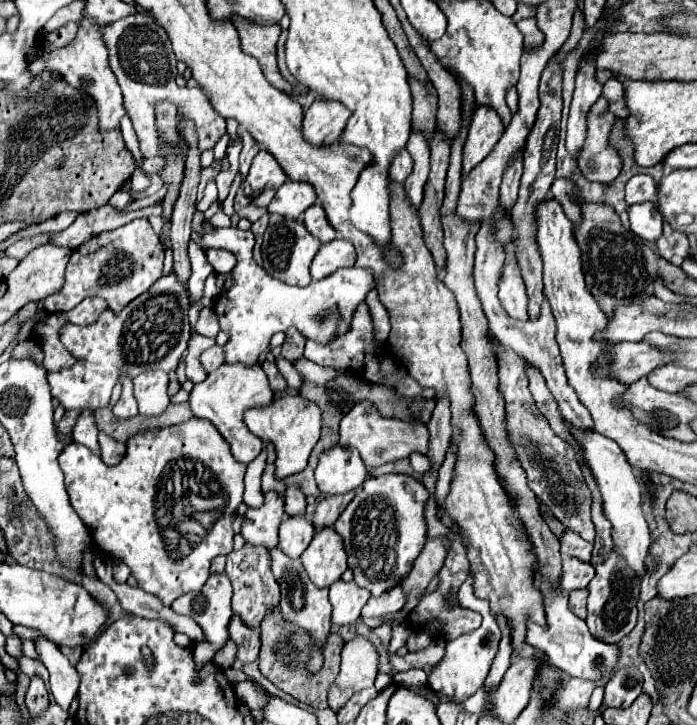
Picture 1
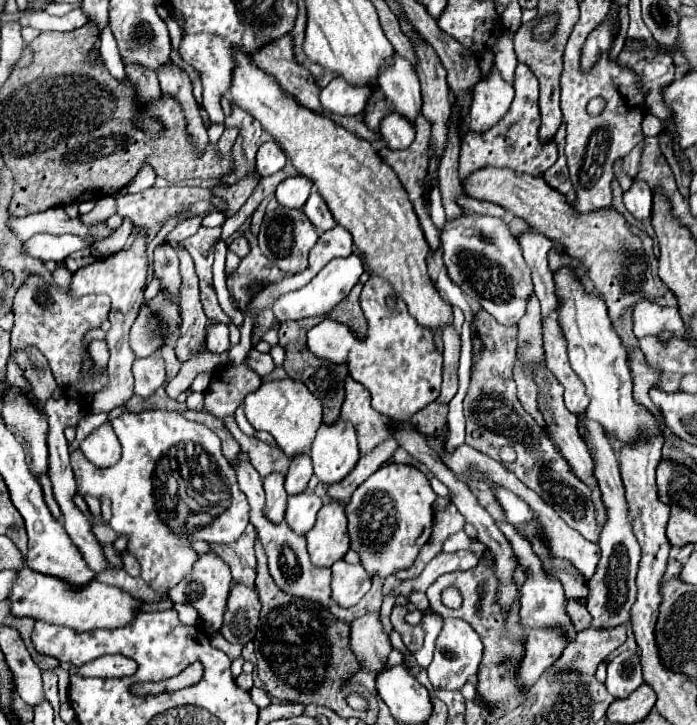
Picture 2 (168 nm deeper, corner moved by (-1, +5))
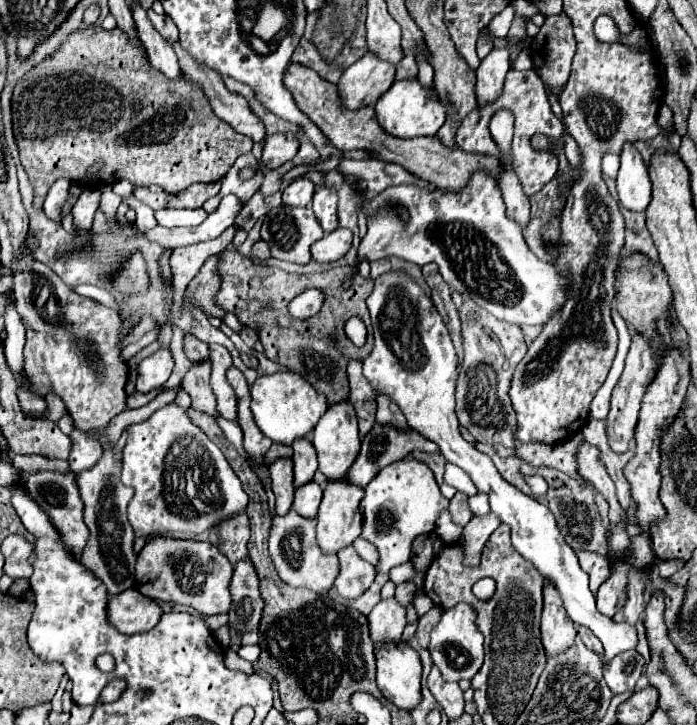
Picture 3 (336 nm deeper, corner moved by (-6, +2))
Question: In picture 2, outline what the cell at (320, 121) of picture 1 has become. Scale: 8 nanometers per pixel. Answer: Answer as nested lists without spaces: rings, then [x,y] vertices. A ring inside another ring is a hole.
[[[337,76],[321,90],[321,106],[329,114],[355,116],[365,110],[371,96],[373,96],[371,86],[353,86],[345,78]]]

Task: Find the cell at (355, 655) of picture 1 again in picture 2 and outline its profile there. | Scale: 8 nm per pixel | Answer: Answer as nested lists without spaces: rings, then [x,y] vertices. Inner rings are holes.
[[[379,612],[363,614],[351,622],[351,650],[361,658],[363,668],[367,670],[377,672],[385,666],[391,642]]]

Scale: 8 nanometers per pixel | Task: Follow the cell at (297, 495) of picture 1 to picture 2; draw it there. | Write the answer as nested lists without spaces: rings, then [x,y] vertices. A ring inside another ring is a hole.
[[[307,452],[293,456],[287,478],[285,478],[285,490],[287,494],[299,494],[307,488],[309,480],[313,476],[313,466],[311,466],[311,456]]]

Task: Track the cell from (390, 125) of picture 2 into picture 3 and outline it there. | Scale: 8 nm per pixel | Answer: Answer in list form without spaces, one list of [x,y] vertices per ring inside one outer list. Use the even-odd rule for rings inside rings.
[[[394,81],[392,87],[378,99],[376,105],[378,123],[392,137],[432,137],[438,133],[446,119],[446,111],[440,101],[430,101],[430,93],[420,85],[420,81]]]

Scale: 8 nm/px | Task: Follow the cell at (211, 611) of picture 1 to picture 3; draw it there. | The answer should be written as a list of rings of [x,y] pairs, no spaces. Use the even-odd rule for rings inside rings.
[[[156,537],[146,543],[136,561],[136,589],[152,599],[190,605],[204,615],[220,615],[230,609],[230,561],[210,543]]]

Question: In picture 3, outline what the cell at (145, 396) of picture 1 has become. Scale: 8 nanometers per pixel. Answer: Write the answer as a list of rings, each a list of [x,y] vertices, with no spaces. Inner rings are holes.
[[[158,349],[154,355],[146,357],[140,365],[138,365],[138,381],[136,381],[136,389],[142,393],[148,393],[156,387],[162,387],[170,373],[174,369],[174,359],[172,353],[168,349]]]

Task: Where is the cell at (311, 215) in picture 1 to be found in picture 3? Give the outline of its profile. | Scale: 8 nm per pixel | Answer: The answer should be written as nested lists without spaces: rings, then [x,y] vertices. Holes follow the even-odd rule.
[[[320,187],[314,193],[312,199],[312,209],[324,229],[324,233],[332,233],[338,227],[338,217],[336,217],[336,191],[330,187]]]

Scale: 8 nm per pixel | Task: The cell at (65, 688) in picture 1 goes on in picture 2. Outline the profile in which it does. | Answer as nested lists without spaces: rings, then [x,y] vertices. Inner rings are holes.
[[[101,656],[85,664],[81,676],[101,676],[101,678],[121,678],[135,672],[135,662],[125,656]]]

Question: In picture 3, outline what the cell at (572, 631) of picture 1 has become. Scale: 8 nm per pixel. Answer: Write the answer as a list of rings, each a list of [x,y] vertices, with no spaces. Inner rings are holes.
[[[479,493],[472,496],[468,499],[468,501],[470,502],[471,511],[475,513],[475,515],[481,516],[482,513],[490,512],[488,495],[485,493]]]

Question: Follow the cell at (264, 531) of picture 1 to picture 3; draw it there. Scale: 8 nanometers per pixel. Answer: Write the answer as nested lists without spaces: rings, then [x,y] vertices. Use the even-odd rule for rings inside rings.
[[[292,459],[274,461],[274,465],[270,465],[270,475],[272,475],[272,491],[276,495],[276,513],[286,515],[294,499]]]

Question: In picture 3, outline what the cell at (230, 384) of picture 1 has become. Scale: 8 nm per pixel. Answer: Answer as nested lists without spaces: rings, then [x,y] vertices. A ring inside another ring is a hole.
[[[288,513],[286,517],[272,515],[268,549],[282,581],[294,587],[306,587],[318,595],[326,595],[338,577],[338,557],[324,555],[318,549],[314,527],[316,527],[316,519],[304,519],[298,513]]]

